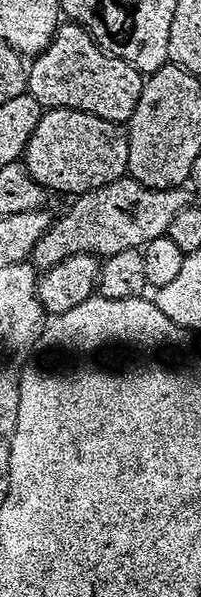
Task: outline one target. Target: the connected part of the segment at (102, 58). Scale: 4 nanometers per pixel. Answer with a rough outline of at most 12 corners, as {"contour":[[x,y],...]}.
{"contour":[[79,23],[26,71],[41,108],[127,124],[145,82]]}

